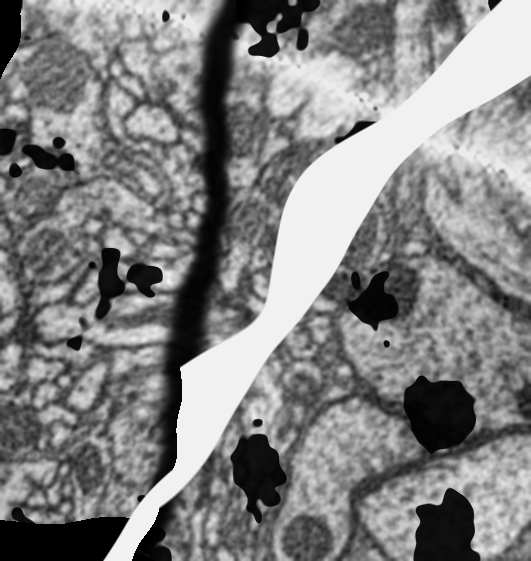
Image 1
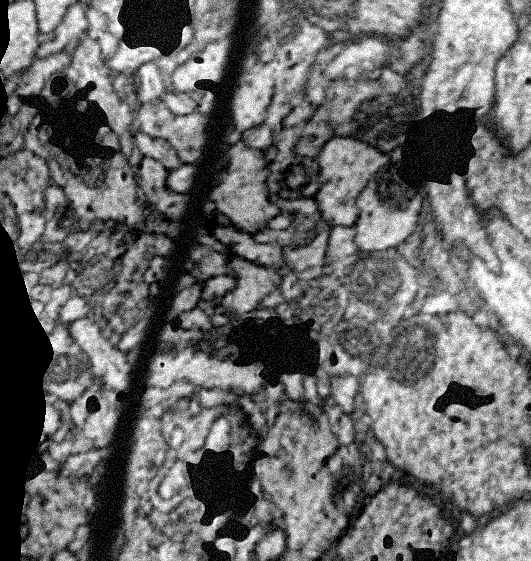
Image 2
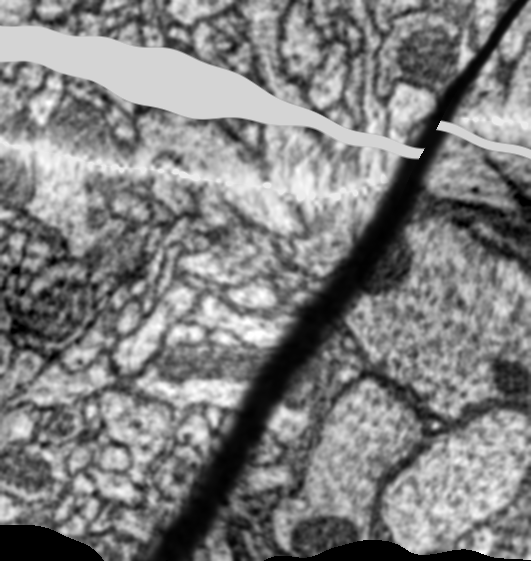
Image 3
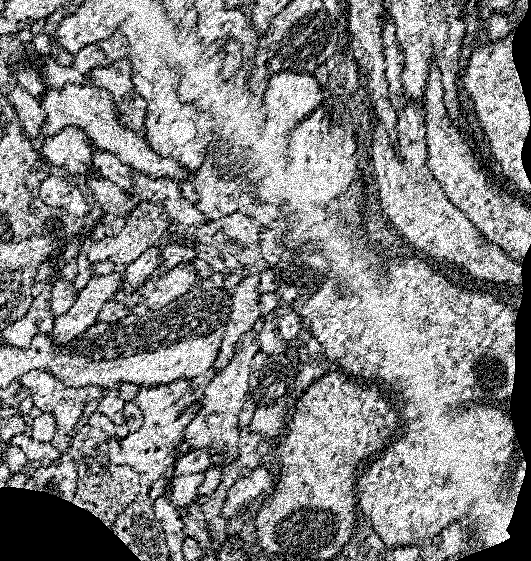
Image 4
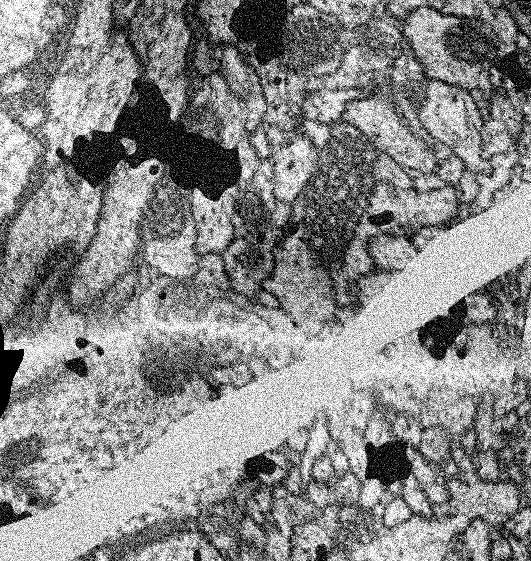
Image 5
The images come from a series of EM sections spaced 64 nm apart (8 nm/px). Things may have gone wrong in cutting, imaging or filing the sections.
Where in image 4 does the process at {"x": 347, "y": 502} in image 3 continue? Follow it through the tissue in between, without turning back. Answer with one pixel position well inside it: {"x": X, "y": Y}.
{"x": 338, "y": 421}

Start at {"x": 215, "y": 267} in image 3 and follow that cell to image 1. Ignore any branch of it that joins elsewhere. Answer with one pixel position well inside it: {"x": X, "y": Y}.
{"x": 47, "y": 250}

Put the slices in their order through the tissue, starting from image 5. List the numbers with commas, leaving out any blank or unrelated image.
5, 2, 1, 4, 3

